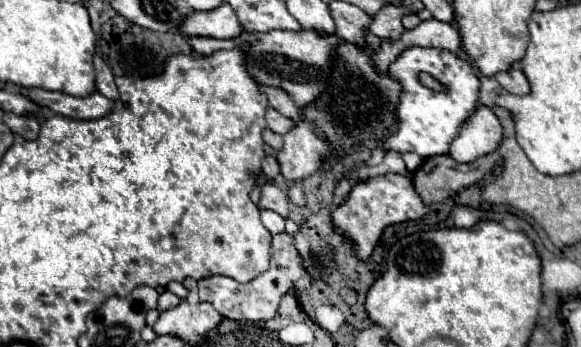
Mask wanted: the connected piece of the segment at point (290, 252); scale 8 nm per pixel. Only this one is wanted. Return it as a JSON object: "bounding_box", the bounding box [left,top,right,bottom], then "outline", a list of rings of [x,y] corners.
{"bounding_box":[199,233,305,321],"outline":[[[287,233],[273,235],[273,247],[271,247],[271,267],[255,277],[249,283],[240,283],[231,277],[207,277],[199,281],[199,299],[211,303],[223,317],[235,319],[235,321],[267,321],[273,319],[279,307],[279,299],[295,285],[295,281],[305,275],[305,269],[301,265],[301,257],[297,249],[291,243],[291,237]]]}

